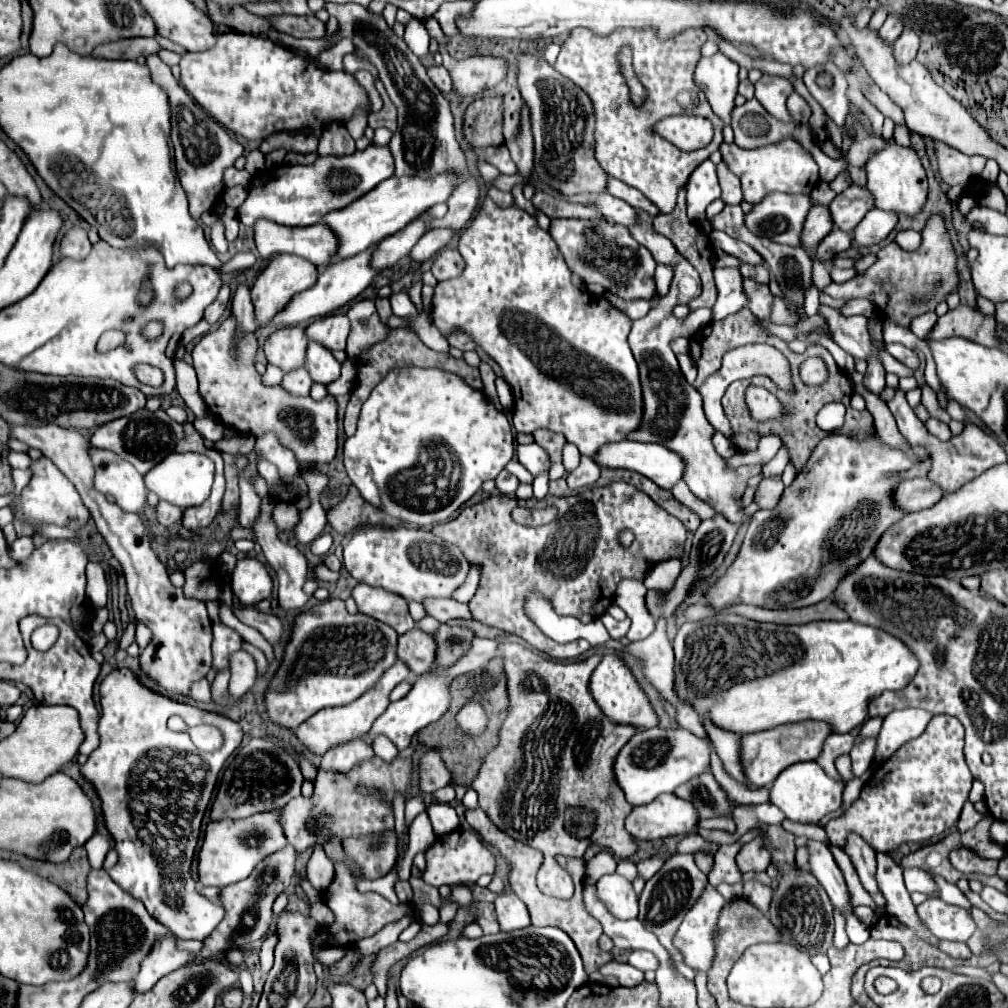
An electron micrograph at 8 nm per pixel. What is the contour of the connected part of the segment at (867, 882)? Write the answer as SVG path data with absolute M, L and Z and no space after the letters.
M849 833L847 835L847 841L845 841L845 851L847 851L847 855L851 857L851 861L853 861L855 869L857 869L857 875L861 879L861 885L869 893L873 893L873 901L879 907L885 907L885 901L877 893L877 881L875 881L877 861L875 861L875 851L871 849L871 845L867 845L867 841L861 835Z

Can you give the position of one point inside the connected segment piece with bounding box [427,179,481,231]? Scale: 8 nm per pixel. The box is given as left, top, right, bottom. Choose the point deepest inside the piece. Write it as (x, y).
(462, 204)

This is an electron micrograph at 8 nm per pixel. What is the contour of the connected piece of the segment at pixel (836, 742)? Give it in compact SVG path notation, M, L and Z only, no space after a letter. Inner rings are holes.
M833 733L833 735L829 735L829 737L825 739L825 745L823 745L823 749L821 749L819 757L817 757L817 765L821 765L821 769L825 769L825 773L827 773L831 779L841 781L843 785L845 785L847 781L843 781L843 777L837 773L837 769L835 769L835 759L843 755L843 753L849 753L849 751L853 749L853 741L855 741L855 737L853 737L851 733L843 733L843 735Z

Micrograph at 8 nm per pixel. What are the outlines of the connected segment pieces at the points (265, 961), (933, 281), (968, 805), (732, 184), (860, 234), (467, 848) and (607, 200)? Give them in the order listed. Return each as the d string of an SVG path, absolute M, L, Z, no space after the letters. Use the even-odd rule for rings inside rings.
M269 933L267 939L263 941L261 945L261 951L259 951L259 960L262 971L270 971L274 963L274 949L279 941L279 935L277 933Z
M925 227L921 235L923 241L917 251L907 253L895 243L885 245L877 251L877 261L865 273L841 285L831 283L823 291L833 299L869 299L883 317L887 317L895 325L909 327L913 317L923 315L927 311L935 311L935 307L959 287L959 273L951 267L951 259L947 257L947 245L943 243L941 247L941 239L945 239L945 233L935 227ZM927 233L937 235L939 243L935 245L933 237L927 237Z
M967 799L965 805L963 805L963 811L961 811L961 815L959 815L957 829L959 829L959 831L967 831L967 829L971 829L977 821L981 821L981 817L983 817L983 815L977 813L975 807L973 807L973 803Z
M725 163L717 165L717 177L719 177L719 185L721 185L721 199L727 205L739 205L743 199L741 183L737 181L735 175L729 173L729 169L725 169Z
M871 209L863 221L853 229L853 243L857 247L873 247L881 243L897 225L897 215L881 209Z
M451 833L445 837L439 837L433 847L427 851L426 869L421 878L433 887L441 885L463 885L463 883L475 883L481 875L493 875L495 873L495 857L493 853L483 845L483 841L477 837L477 833Z
M601 193L599 197L595 197L593 207L599 209L603 213L603 217L607 217L609 221L615 221L615 223L621 223L627 227L637 223L637 211L629 203L617 199L609 193Z

